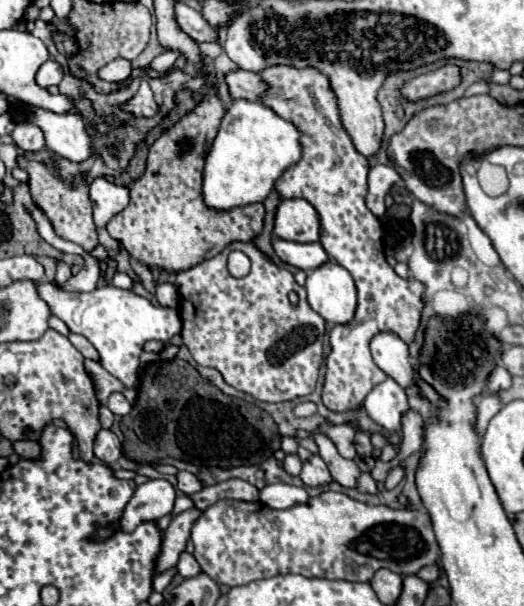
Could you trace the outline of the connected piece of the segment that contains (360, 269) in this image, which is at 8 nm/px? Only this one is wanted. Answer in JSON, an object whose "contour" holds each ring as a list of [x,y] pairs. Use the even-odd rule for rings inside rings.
{"contour":[[[290,66],[266,68],[260,76],[272,86],[264,94],[262,102],[276,114],[294,122],[302,136],[302,160],[276,180],[276,190],[280,198],[304,198],[316,208],[320,216],[322,248],[342,264],[356,282],[358,306],[354,318],[348,324],[336,324],[330,332],[332,350],[322,390],[322,402],[326,408],[336,412],[356,410],[364,402],[366,394],[386,378],[370,356],[370,338],[386,330],[400,336],[406,344],[412,342],[414,332],[420,326],[424,286],[414,278],[404,280],[396,276],[384,258],[380,222],[366,206],[366,176],[370,166],[368,160],[356,152],[340,122],[336,96],[332,94],[326,76],[316,68],[296,70]],[[336,158],[342,160],[340,166],[336,166]]]}

